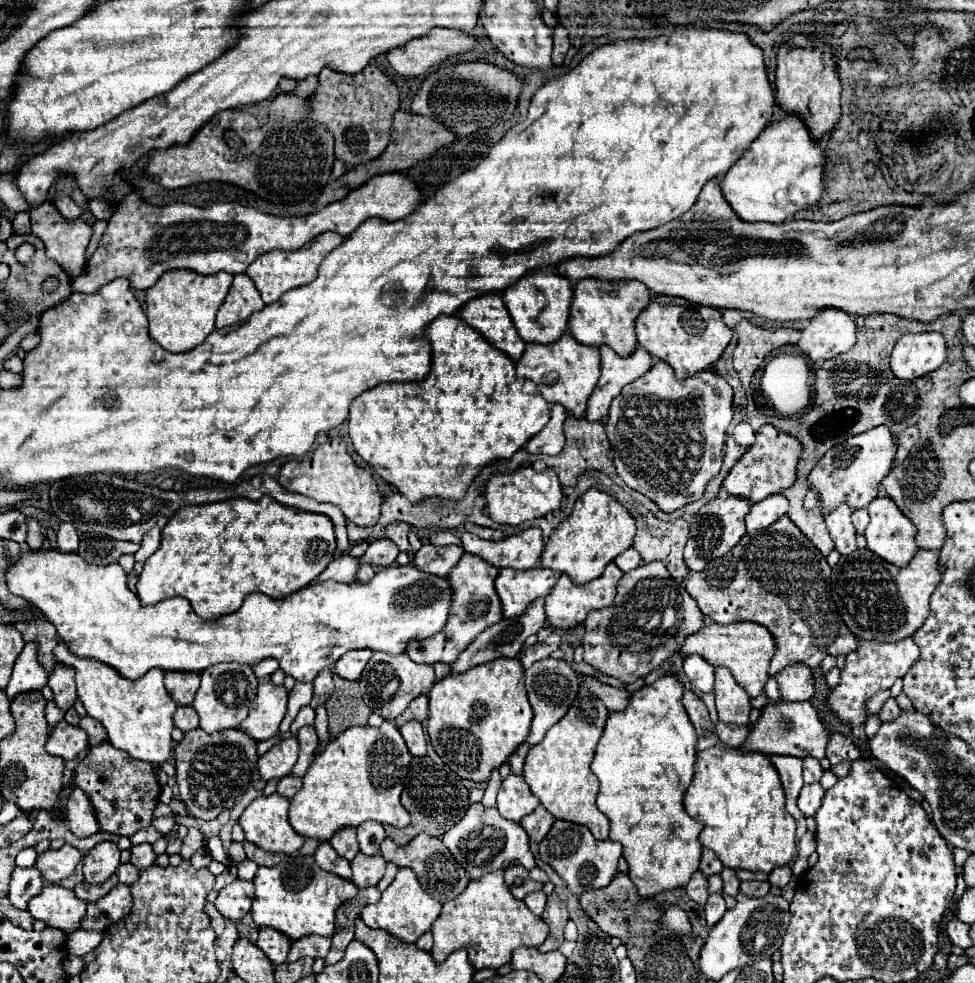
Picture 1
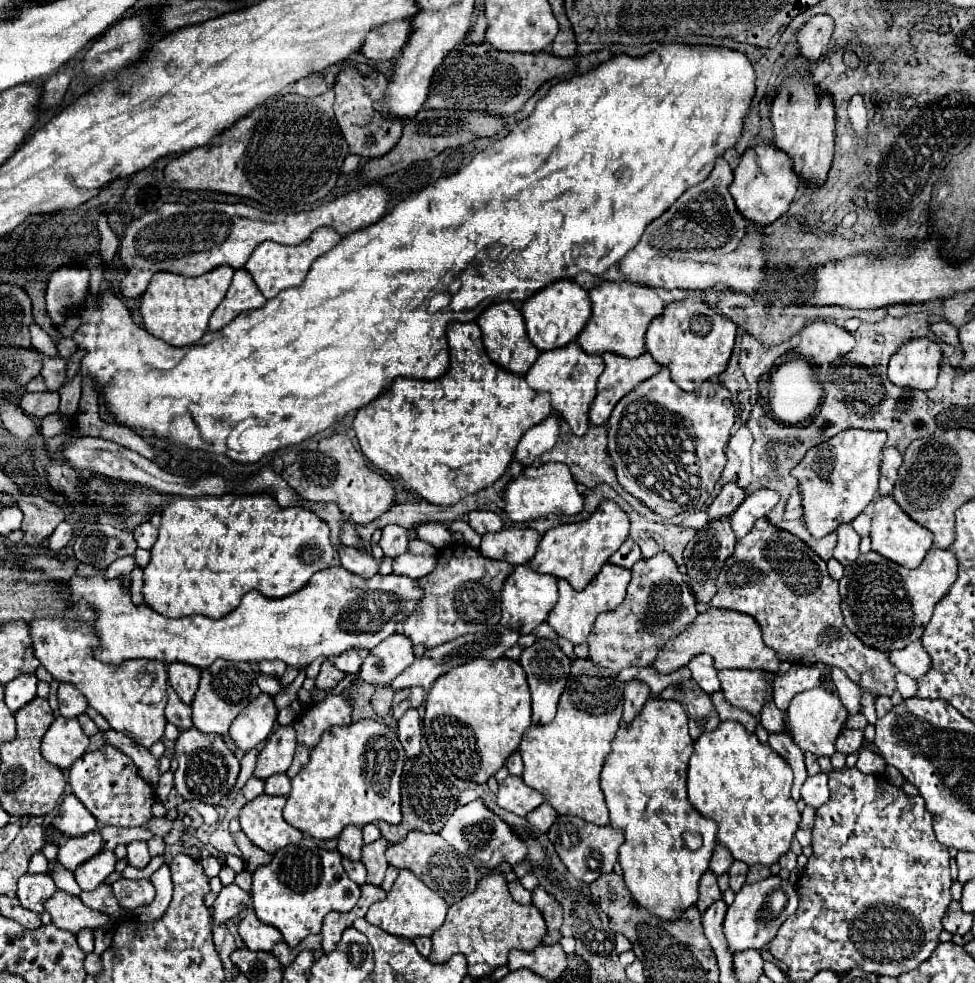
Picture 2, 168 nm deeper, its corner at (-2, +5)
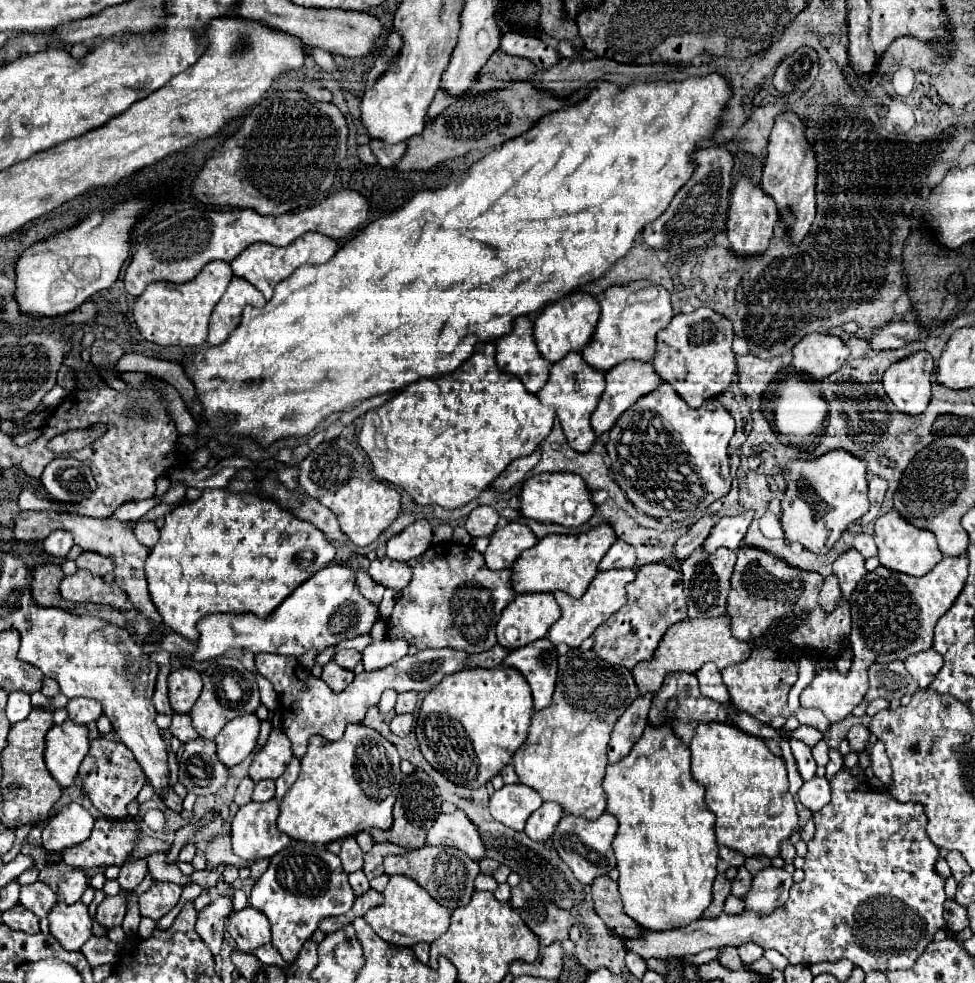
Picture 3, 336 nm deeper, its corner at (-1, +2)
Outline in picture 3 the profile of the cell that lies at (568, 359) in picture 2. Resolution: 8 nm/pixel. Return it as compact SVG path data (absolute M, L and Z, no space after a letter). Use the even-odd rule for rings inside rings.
M569 352L561 362L553 364L545 386L537 392L537 398L541 402L555 408L557 418L563 426L565 438L567 438L569 446L577 452L587 452L597 438L589 424L589 416L595 410L603 390L605 390L605 374L601 374L599 370L593 370L587 362L583 362L579 352Z

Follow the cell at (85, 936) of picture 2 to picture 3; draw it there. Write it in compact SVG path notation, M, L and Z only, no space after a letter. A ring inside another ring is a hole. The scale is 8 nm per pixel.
M91 936L83 948L83 956L91 966L101 966L101 964L115 964L117 962L117 946L105 936L105 938L95 938Z

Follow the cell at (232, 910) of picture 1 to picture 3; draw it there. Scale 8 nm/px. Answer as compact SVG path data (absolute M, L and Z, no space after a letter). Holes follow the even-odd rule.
M227 896L215 898L207 908L203 908L197 916L195 930L203 938L203 942L209 946L213 956L219 954L221 942L223 942L223 932L225 932L225 922L233 914L233 902Z

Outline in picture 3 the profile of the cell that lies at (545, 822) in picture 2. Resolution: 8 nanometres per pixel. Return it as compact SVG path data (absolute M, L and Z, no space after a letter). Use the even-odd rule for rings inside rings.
M543 802L543 806L539 810L535 810L533 816L529 816L525 834L533 840L547 840L555 832L561 816L563 816L563 808L559 804Z

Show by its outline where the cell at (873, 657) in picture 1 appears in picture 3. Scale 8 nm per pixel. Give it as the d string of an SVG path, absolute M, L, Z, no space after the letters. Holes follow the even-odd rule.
M923 650L921 654L909 656L903 664L913 676L913 680L919 684L919 688L927 688L935 674L941 670L943 658L935 650Z

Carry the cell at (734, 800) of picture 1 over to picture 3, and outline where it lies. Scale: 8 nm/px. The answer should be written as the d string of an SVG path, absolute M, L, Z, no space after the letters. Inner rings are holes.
M705 722L703 726L697 726L689 750L691 750L691 774L705 788L705 804L717 816L715 822L717 842L741 852L745 858L759 854L769 858L779 856L781 842L785 842L799 826L795 800L787 790L789 782L783 758L775 756L761 738L753 738L743 730L737 730L737 726L723 722Z

